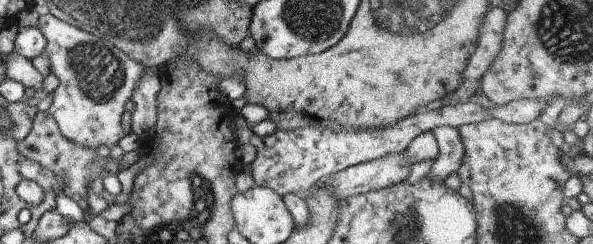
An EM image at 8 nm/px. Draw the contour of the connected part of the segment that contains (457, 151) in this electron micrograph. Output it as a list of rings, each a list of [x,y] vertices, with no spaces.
[[[436,126],[429,131],[435,138],[439,151],[438,160],[432,162],[425,175],[428,181],[444,181],[449,174],[455,172],[461,164],[463,149],[459,134],[453,127]]]

